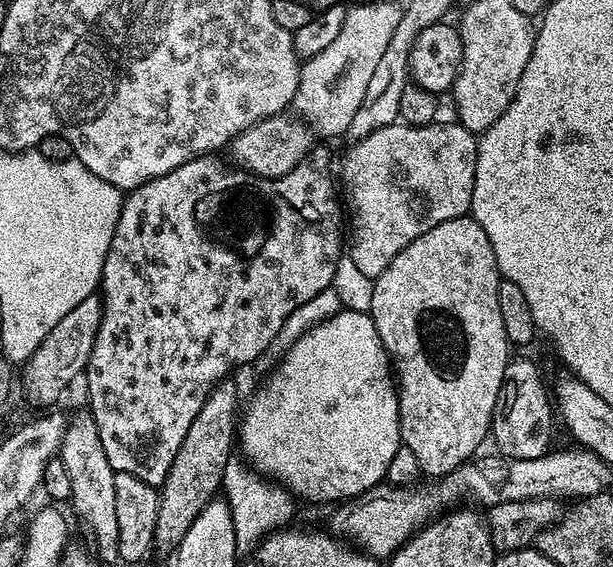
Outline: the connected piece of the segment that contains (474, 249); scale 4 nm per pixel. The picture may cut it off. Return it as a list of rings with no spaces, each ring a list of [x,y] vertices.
[[[470,215],[448,219],[444,223],[432,227],[432,231],[424,231],[424,235],[420,235],[420,239],[412,239],[412,243],[408,243],[408,247],[404,247],[404,251],[400,251],[400,255],[396,255],[396,259],[392,259],[392,263],[388,263],[388,267],[384,267],[384,271],[379,277],[373,278],[374,290],[370,293],[368,312],[370,318],[376,323],[376,331],[384,343],[387,353],[390,354],[393,368],[396,370],[402,443],[405,448],[412,451],[412,455],[416,455],[422,472],[427,478],[437,479],[444,476],[445,473],[456,471],[456,467],[471,460],[481,450],[478,448],[481,447],[482,440],[485,437],[487,440],[491,436],[494,414],[498,408],[498,396],[504,383],[504,371],[507,363],[512,359],[512,346],[504,331],[504,319],[500,315],[499,280],[500,274],[496,255],[492,251],[492,243],[488,243],[488,235],[484,235],[484,227],[480,227],[480,223]]]

